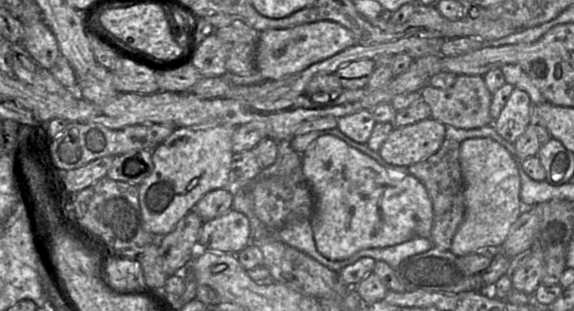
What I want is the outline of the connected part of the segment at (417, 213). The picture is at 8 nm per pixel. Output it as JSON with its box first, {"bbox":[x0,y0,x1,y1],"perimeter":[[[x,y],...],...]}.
{"bbox":[301,135,433,261],"perimeter":[[[323,135],[309,146],[309,148],[302,154],[301,168],[314,196],[314,211],[310,218],[310,224],[313,230],[315,245],[317,250],[327,259],[332,261],[343,260],[363,249],[384,248],[401,244],[418,237],[430,239],[433,225],[432,202],[425,186],[416,177],[410,174],[389,174],[388,170],[382,167],[376,160],[349,146],[347,143],[333,135]]]}

